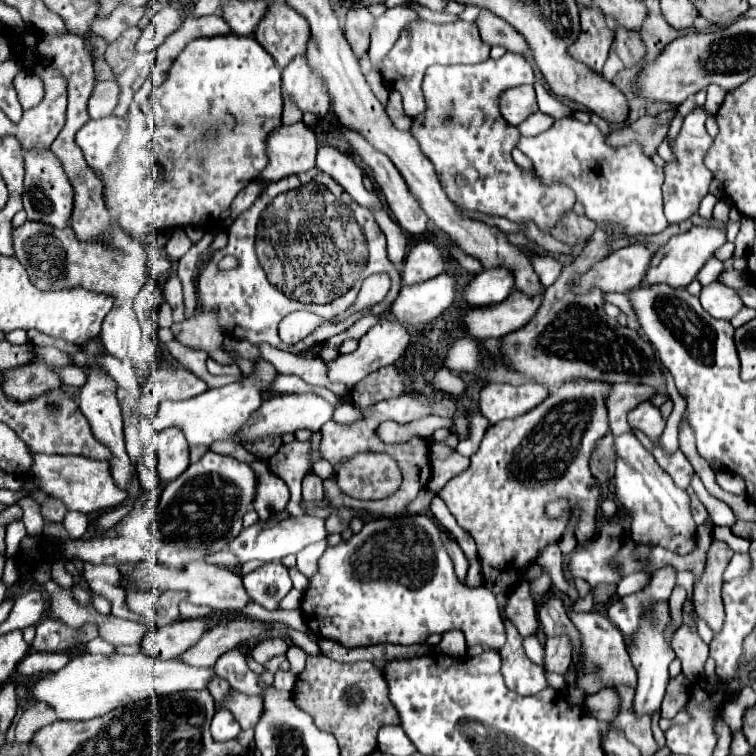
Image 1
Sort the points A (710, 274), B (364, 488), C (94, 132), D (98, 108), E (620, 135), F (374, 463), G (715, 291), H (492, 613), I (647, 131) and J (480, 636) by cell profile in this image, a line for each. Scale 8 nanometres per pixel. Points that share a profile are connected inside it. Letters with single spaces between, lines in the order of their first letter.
A
B F
C
D
E I
G
H J

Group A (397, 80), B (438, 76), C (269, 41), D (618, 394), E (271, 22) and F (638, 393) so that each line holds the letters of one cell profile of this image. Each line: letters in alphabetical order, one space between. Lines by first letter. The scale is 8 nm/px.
A
B
C E
D F

